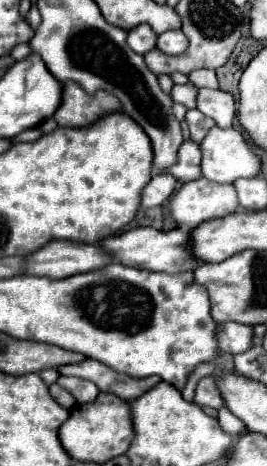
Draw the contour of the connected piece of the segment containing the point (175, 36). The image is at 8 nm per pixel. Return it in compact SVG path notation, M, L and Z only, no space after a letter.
M174 29L174 31L164 31L162 35L158 35L156 47L168 55L180 55L188 49L188 41L180 29Z

